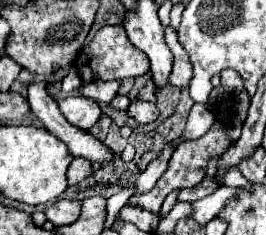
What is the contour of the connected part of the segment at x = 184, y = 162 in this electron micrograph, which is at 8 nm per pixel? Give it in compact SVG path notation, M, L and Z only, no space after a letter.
M228 98L228 100L224 100L224 102L214 104L214 106L212 106L212 112L214 112L214 118L216 118L214 124L212 124L212 128L210 128L202 138L198 138L198 140L182 142L182 144L176 148L176 152L174 152L174 156L172 156L172 160L170 160L170 168L160 176L160 180L156 182L156 186L154 186L150 192L132 196L130 202L138 204L138 206L142 206L142 208L152 208L152 210L154 210L154 208L160 208L160 206L162 206L164 198L166 198L170 192L174 192L174 190L184 190L184 188L194 188L194 186L198 186L198 184L202 182L202 178L206 176L206 170L208 170L208 168L206 168L208 162L210 162L212 158L222 156L222 154L228 150L228 146L232 144L230 138L228 138L228 134L226 134L224 130L230 126L230 120L232 120L232 116L234 116L234 100Z

